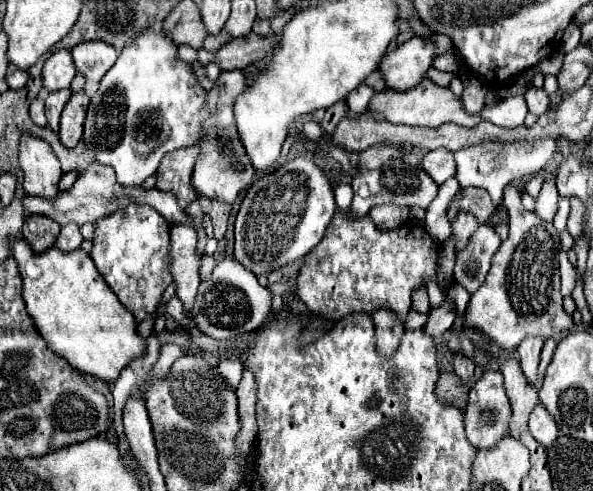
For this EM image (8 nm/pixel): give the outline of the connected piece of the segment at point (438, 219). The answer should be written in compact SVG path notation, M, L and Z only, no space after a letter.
M455 176L449 178L447 182L441 184L435 202L427 208L427 214L425 214L425 230L437 242L445 242L451 236L451 224L447 220L447 208L449 208L449 202L453 200L453 194L457 194L459 188L461 186L459 186L457 178Z

